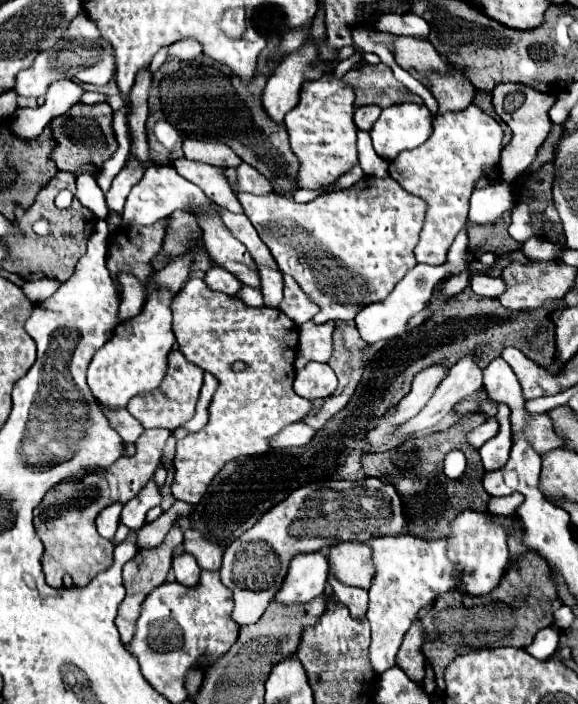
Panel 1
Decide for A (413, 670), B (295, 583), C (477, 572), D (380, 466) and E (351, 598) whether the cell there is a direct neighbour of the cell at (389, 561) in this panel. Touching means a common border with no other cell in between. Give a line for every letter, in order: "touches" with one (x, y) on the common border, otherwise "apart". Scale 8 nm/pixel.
A: touches (402, 640)
B: apart
C: touches (454, 565)
D: touches (423, 538)
E: touches (367, 602)

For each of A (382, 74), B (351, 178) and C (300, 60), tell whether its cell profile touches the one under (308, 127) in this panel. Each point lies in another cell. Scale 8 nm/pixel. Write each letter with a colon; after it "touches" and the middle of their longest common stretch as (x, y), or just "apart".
A: touches (354, 91)
B: touches (340, 177)
C: touches (300, 89)

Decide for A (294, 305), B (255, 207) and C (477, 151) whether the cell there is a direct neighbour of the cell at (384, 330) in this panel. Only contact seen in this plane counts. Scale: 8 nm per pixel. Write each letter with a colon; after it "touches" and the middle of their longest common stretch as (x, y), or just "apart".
A: apart
B: touches (386, 295)
C: touches (446, 255)

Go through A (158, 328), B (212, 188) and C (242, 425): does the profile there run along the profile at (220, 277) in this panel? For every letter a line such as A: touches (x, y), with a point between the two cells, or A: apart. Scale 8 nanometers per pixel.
A: apart
B: apart
C: touches (212, 289)

